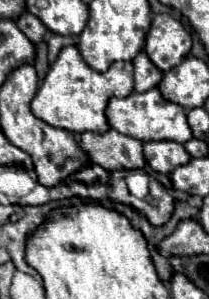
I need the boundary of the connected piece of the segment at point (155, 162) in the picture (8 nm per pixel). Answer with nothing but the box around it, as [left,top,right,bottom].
[143,141,191,173]

